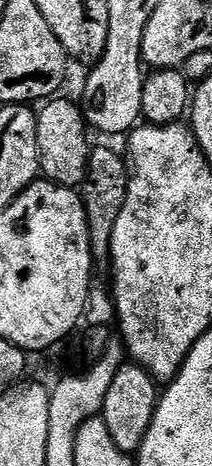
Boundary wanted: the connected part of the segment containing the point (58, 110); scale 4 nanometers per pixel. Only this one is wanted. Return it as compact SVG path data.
M65 95L49 99L36 110L37 146L41 156L41 173L55 185L81 187L88 175L90 130L80 104L68 101Z

